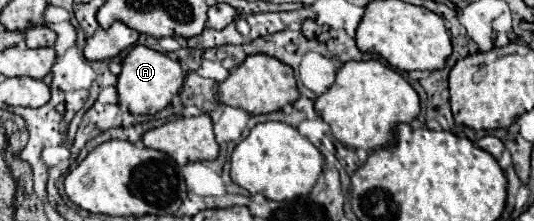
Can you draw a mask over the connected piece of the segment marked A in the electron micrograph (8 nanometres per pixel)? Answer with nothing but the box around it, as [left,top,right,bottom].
[118,46,184,114]

